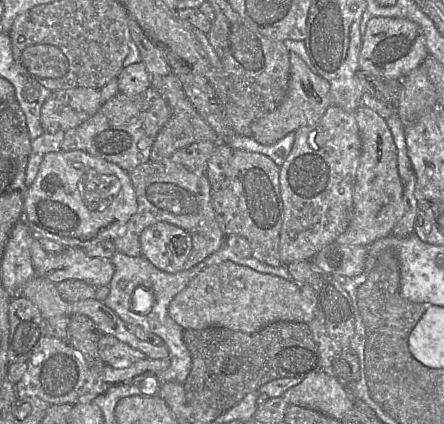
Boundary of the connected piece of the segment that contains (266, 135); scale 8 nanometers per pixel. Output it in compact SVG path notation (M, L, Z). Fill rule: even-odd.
M290 52L290 80L286 97L274 111L252 122L251 137L260 144L273 145L289 133L295 132L301 127L310 126L318 122L325 114L327 108L331 105L333 105L333 103L329 82L316 72L312 71L296 53Z

